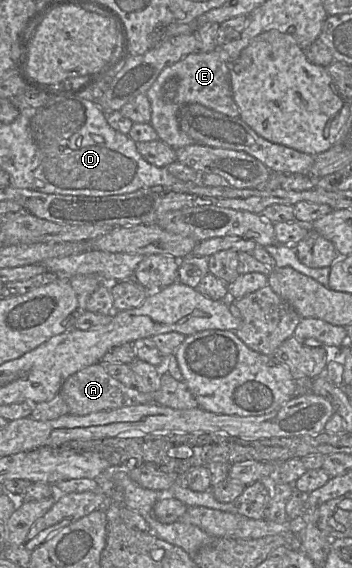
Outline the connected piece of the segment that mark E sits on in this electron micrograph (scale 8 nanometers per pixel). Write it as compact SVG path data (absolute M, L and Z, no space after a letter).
M219 49L189 54L164 68L147 90L146 96L151 106L150 124L159 140L173 149L196 144L195 140L180 128L178 111L186 104L197 103L229 117L240 116L239 108L233 99L229 64Z

